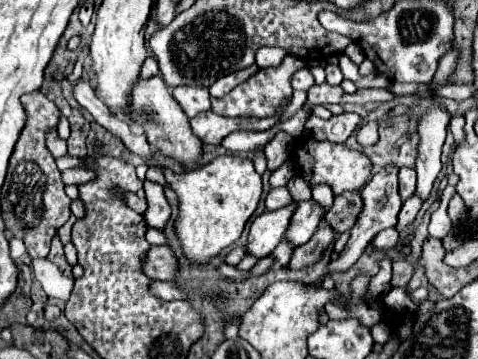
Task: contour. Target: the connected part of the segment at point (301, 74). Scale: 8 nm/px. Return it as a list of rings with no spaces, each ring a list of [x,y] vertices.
[[[308,67],[300,69],[300,71],[298,71],[298,75],[294,75],[294,89],[308,91],[312,85],[314,85],[314,75],[310,73],[310,69],[308,69]]]

